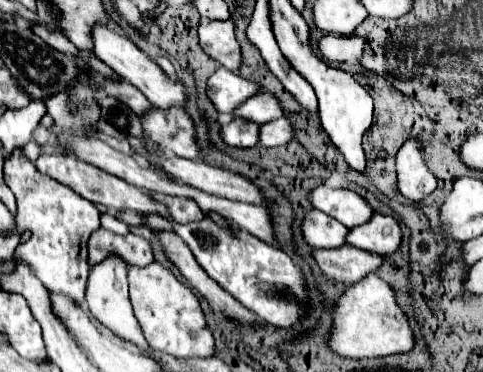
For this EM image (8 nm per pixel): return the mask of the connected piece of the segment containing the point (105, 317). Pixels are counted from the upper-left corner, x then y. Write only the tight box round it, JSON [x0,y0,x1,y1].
[86,258,148,350]

